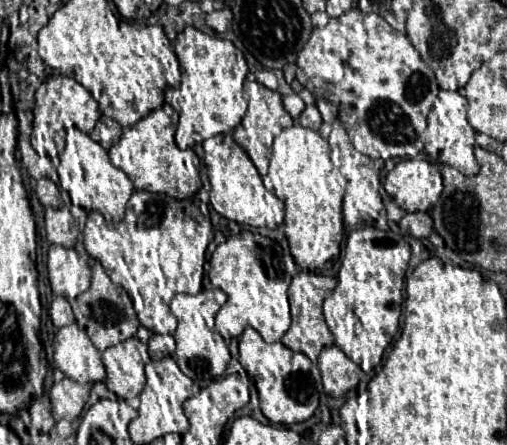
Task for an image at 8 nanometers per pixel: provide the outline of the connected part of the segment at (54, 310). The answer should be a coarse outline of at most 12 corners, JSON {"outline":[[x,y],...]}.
{"outline":[[65,297],[53,299],[49,315],[55,327],[71,325],[73,311]]}

